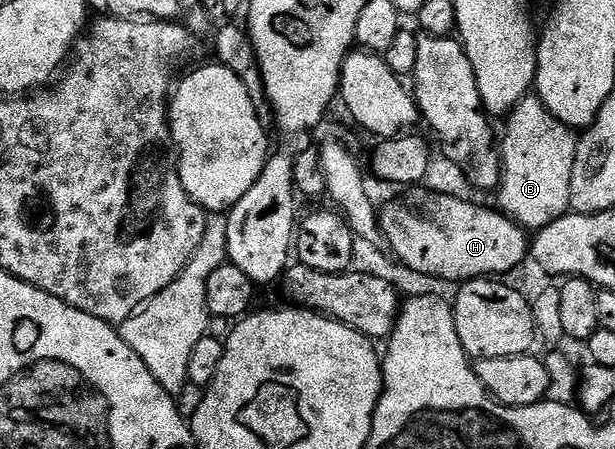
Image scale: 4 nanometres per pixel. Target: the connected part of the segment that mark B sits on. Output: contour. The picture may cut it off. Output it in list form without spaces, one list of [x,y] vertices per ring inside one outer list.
[[[538,97],[521,100],[506,116],[507,132],[501,135],[503,178],[497,188],[498,210],[528,232],[537,233],[571,211],[573,161],[580,136],[566,127]]]

